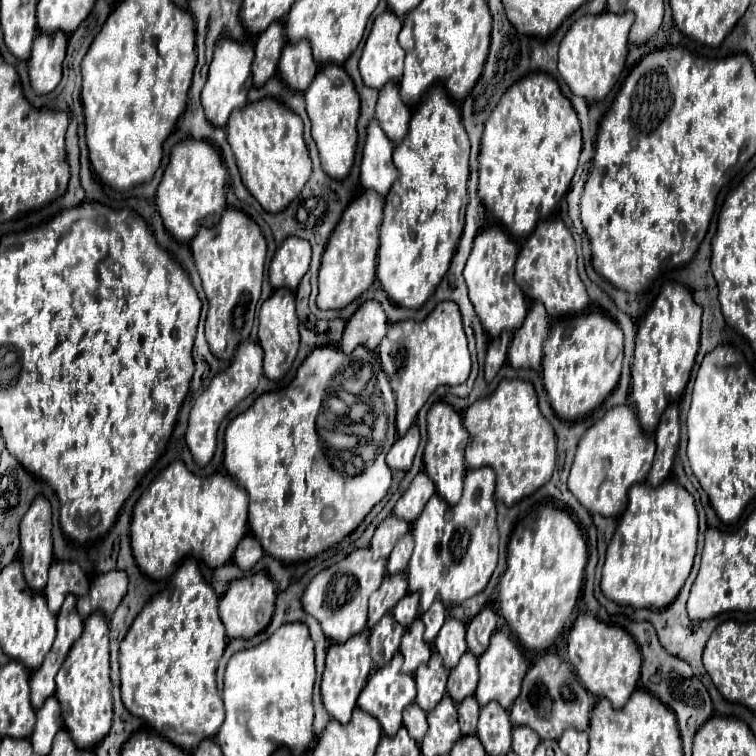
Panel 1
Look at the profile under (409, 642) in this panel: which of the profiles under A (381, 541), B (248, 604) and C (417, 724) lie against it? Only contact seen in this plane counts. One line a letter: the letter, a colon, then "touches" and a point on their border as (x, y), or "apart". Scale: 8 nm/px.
A: apart
B: apart
C: apart

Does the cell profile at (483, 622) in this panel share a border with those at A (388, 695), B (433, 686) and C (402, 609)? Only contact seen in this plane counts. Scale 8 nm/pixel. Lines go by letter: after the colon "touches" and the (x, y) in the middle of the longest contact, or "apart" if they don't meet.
A: apart
B: apart
C: apart

